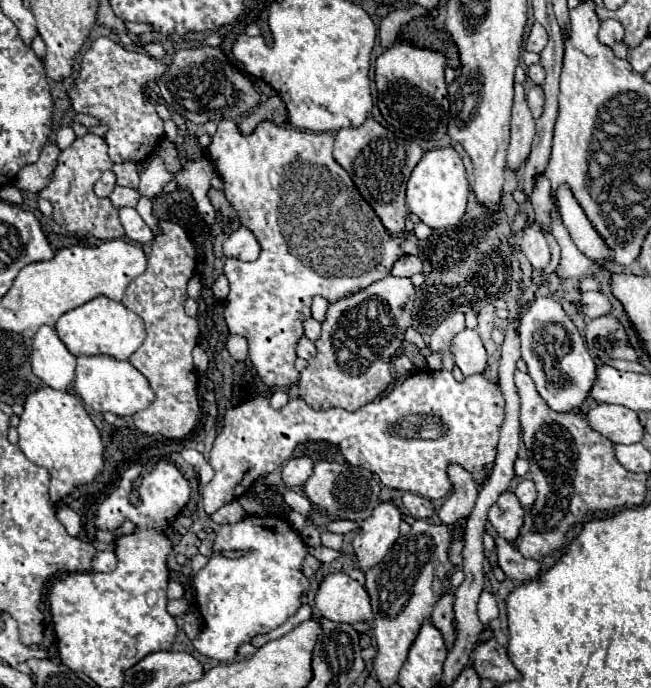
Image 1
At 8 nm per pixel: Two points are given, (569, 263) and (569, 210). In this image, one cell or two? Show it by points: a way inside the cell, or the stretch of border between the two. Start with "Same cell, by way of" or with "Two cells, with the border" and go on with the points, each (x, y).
Two cells, with the border (554, 208), (558, 211), (564, 228), (570, 233), (570, 238), (578, 247), (578, 250), (584, 256), (606, 265)

